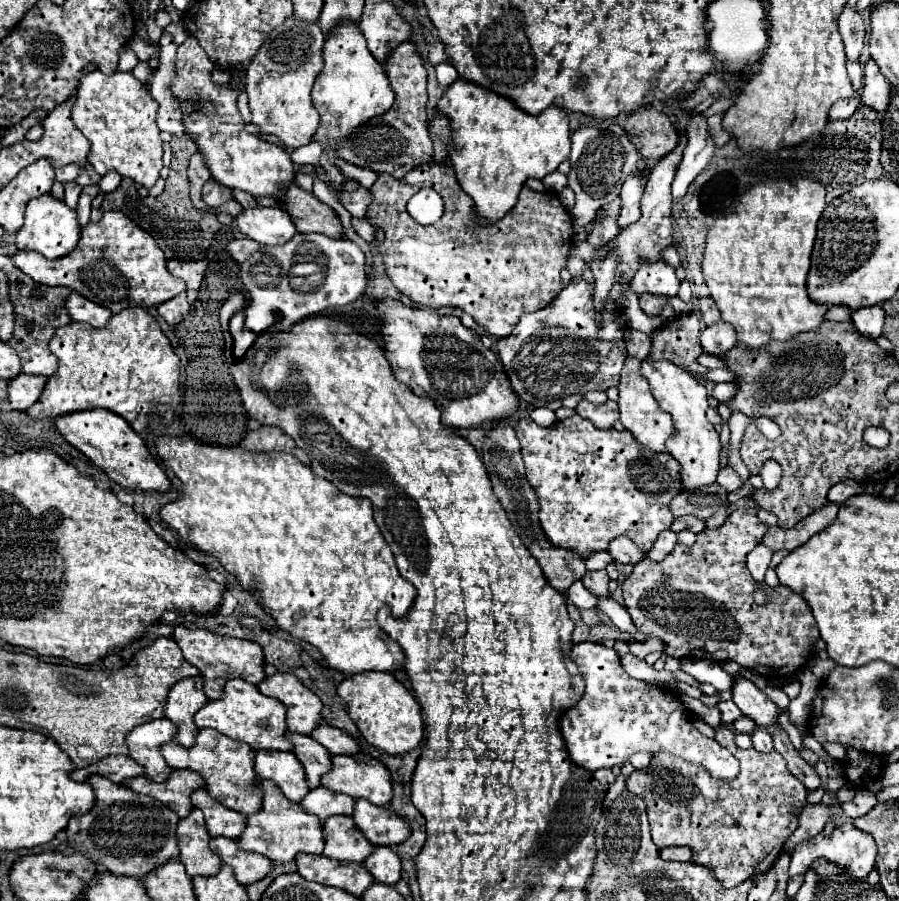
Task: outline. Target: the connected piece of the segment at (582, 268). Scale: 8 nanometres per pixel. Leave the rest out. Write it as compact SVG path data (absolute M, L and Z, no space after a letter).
M572 255L572 257L568 257L566 267L570 269L570 273L572 273L572 275L586 275L586 279L590 279L590 283L594 281L590 267L586 267L586 263L584 263L582 259L578 259L578 257L574 257L574 255Z

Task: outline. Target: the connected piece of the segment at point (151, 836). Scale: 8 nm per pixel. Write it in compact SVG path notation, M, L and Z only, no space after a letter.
M92 775L90 785L94 789L96 803L90 813L70 819L66 837L72 849L86 855L94 863L104 865L110 873L130 875L142 879L148 871L160 867L172 857L178 857L176 843L176 813L160 801L134 793L128 787L108 781L106 777Z

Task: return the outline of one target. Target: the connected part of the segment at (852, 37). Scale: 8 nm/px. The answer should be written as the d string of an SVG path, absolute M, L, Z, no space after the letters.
M846 5L838 17L838 27L840 27L840 35L844 39L846 57L850 61L858 61L858 57L864 49L864 43L866 43L866 35L870 33L866 19Z

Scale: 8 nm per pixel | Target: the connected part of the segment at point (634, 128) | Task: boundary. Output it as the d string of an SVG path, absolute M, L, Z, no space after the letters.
M642 107L636 113L630 113L626 117L624 129L644 159L658 161L678 143L678 133L670 117L656 111L654 107Z

